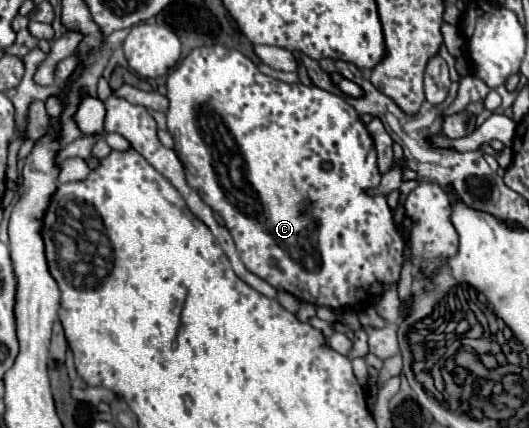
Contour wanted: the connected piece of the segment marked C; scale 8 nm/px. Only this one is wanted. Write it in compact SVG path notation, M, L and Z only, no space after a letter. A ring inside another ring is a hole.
M212 45L212 47L196 47L192 53L170 73L168 77L168 99L170 99L170 109L166 113L168 117L168 131L174 137L174 151L180 157L188 185L198 191L202 201L216 209L216 213L224 219L224 225L234 237L236 249L240 253L242 263L246 269L266 283L270 283L276 291L288 291L302 303L312 303L314 307L328 307L334 311L344 311L344 309L354 309L354 311L364 311L372 303L372 293L370 287L374 283L382 283L384 287L396 285L400 281L400 271L404 265L404 247L412 249L412 263L420 269L422 277L434 275L438 271L438 263L442 259L450 259L450 255L458 253L458 231L454 231L454 225L450 223L450 195L436 183L420 183L414 191L404 201L404 217L412 221L410 231L400 223L394 223L394 209L390 209L388 201L384 195L370 197L366 195L366 189L378 187L382 175L378 171L378 159L376 159L376 149L374 149L374 139L368 133L368 129L362 125L356 109L348 105L340 95L334 95L330 91L324 91L320 87L308 87L302 83L282 83L278 79L272 79L264 73L258 71L258 67L244 57L236 49L228 49L222 45ZM320 161L330 161L332 169L324 171L320 169Z

